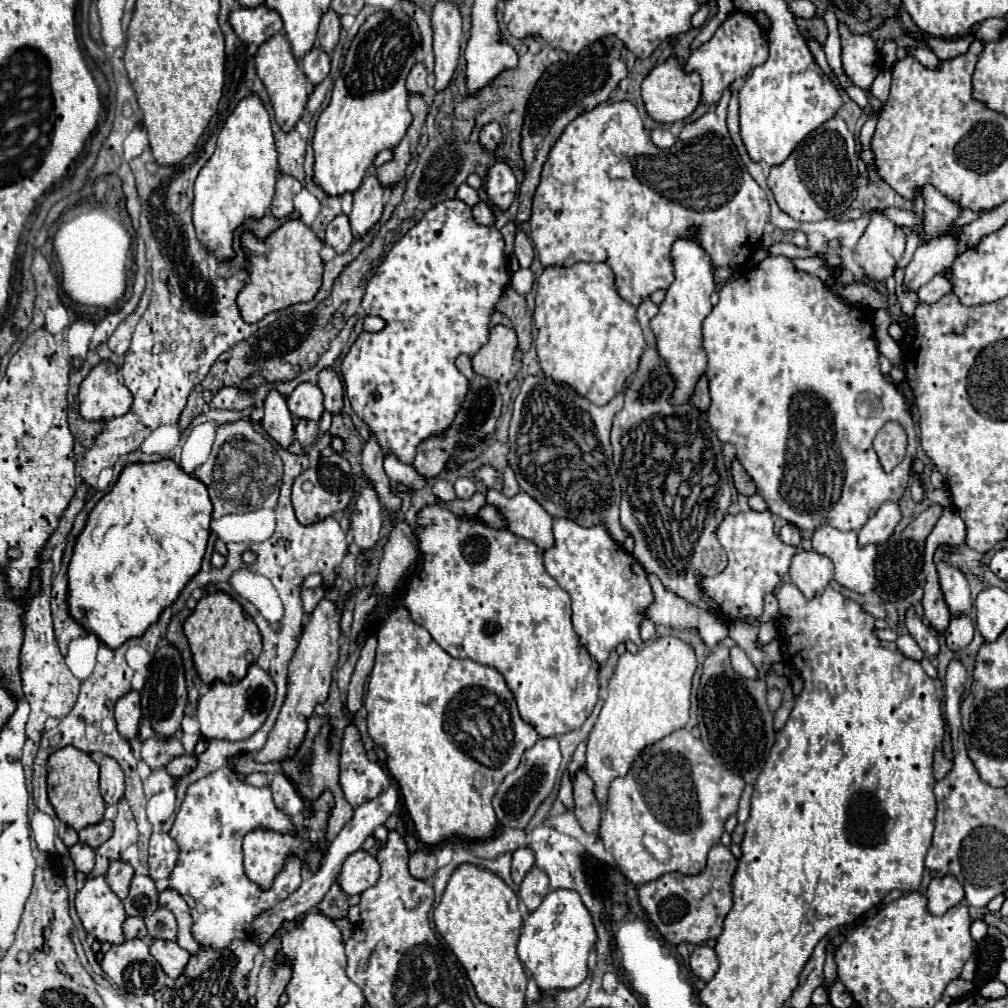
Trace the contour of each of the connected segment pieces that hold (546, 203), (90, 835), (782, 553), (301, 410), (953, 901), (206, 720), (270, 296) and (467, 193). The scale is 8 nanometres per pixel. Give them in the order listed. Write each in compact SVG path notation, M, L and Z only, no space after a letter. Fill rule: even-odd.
M730 90L722 94L720 102L712 108L714 112L706 112L700 120L686 124L684 140L678 138L678 142L668 150L652 144L636 106L626 100L600 104L570 122L558 142L552 146L542 168L542 180L532 198L530 230L542 266L548 268L572 266L576 262L604 262L616 276L620 296L638 306L642 298L648 298L656 290L666 290L672 284L674 268L670 250L678 238L696 240L708 252L712 264L720 268L736 270L750 260L752 252L760 248L764 226L770 222L770 206L764 190L752 180L728 136L728 100ZM656 204L666 204L672 212L672 220L664 230L656 230L648 224L648 212Z
M102 820L100 824L94 826L86 826L84 830L78 832L80 842L88 844L90 848L100 848L110 836L112 836L112 820Z
M768 510L726 514L716 528L716 538L728 554L728 566L716 576L700 576L698 584L702 592L718 604L718 614L726 622L734 622L738 618L756 622L762 616L764 596L772 594L780 586L782 576L788 572L790 560L798 548L780 540L774 532L774 520Z
M300 384L296 390L286 398L288 408L294 416L306 420L320 420L324 406L322 406L322 392L316 384Z
M952 876L932 878L926 890L926 898L928 898L928 912L934 916L942 916L948 908L960 904L960 900L964 898L964 890Z
M258 664L248 668L248 674L238 684L222 684L214 682L208 686L204 696L198 700L196 718L200 722L202 736L206 740L246 740L250 738L266 720L276 696L276 686L268 672L264 672Z
M302 220L284 222L264 242L260 242L254 234L244 234L242 248L250 258L250 282L238 294L242 318L246 322L258 322L270 312L300 302L310 302L322 284L322 246L322 240Z
M462 184L462 186L458 188L458 192L456 192L456 198L460 198L462 202L466 202L468 206L476 206L476 204L480 202L480 198L478 198L478 192L476 192L474 188L470 188L468 184Z

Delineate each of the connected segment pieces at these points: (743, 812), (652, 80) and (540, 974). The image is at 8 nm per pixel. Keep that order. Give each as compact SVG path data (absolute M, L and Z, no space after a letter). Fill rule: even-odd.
M746 786L744 792L742 792L742 798L740 798L740 806L738 806L738 812L736 812L736 818L740 824L746 822L748 814L750 814L750 796L752 796L752 786Z
M670 58L664 64L652 68L650 74L644 78L644 82L642 82L642 100L644 100L646 112L652 120L662 122L662 124L672 124L672 122L686 120L694 112L694 108L700 102L700 88L702 88L700 76L696 72L686 74L682 70L682 66L678 64L678 60Z
M552 890L538 910L530 912L518 942L518 956L532 972L542 994L556 990L572 990L588 976L588 954L598 936L592 916L582 904L580 894L574 890Z

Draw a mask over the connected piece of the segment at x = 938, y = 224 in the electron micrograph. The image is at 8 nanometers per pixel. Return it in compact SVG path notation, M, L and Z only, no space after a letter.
M926 184L922 188L924 198L924 224L922 224L922 236L924 242L940 238L940 236L954 236L958 238L962 228L954 224L954 220L960 216L962 208L954 200L948 200L940 190Z

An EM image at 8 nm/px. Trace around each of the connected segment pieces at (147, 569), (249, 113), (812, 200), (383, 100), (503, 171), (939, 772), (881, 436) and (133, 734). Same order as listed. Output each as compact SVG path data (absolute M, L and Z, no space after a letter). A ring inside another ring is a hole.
M172 460L128 464L112 490L94 506L74 544L68 566L68 612L108 648L120 648L128 638L142 636L160 614L174 604L188 580L200 570L210 536L212 502L206 486Z
M258 96L244 98L228 116L212 158L200 170L194 184L192 220L200 244L220 262L234 258L234 232L250 218L268 214L274 184L278 180L276 146L270 128L270 116Z
M840 116L824 122L812 134L808 134L784 160L770 168L768 186L774 192L778 206L800 222L818 222L826 218L836 218L856 198L856 142L854 134L848 130L846 122ZM834 150L834 156L832 156ZM840 206L840 212L838 212Z
M374 12L360 26L356 38L352 40L340 78L334 82L332 98L328 108L320 114L314 134L314 180L324 188L326 194L338 196L344 192L356 192L362 184L368 168L374 164L378 152L394 148L412 124L412 114L408 110L408 90L404 86L408 72L416 64L416 52L422 44L418 24L404 12Z
M496 162L490 168L490 172L486 176L486 190L488 190L488 198L494 206L506 210L512 204L518 184L516 184L516 178L508 164Z
M936 750L934 752L934 778L942 780L950 772L950 768L952 768L952 762L944 758L942 750Z
M886 422L874 438L874 450L886 472L892 471L906 456L906 432L898 422Z
M128 692L124 698L116 702L116 722L118 722L118 732L124 740L134 740L138 738L138 724L140 724L140 694L138 692Z

